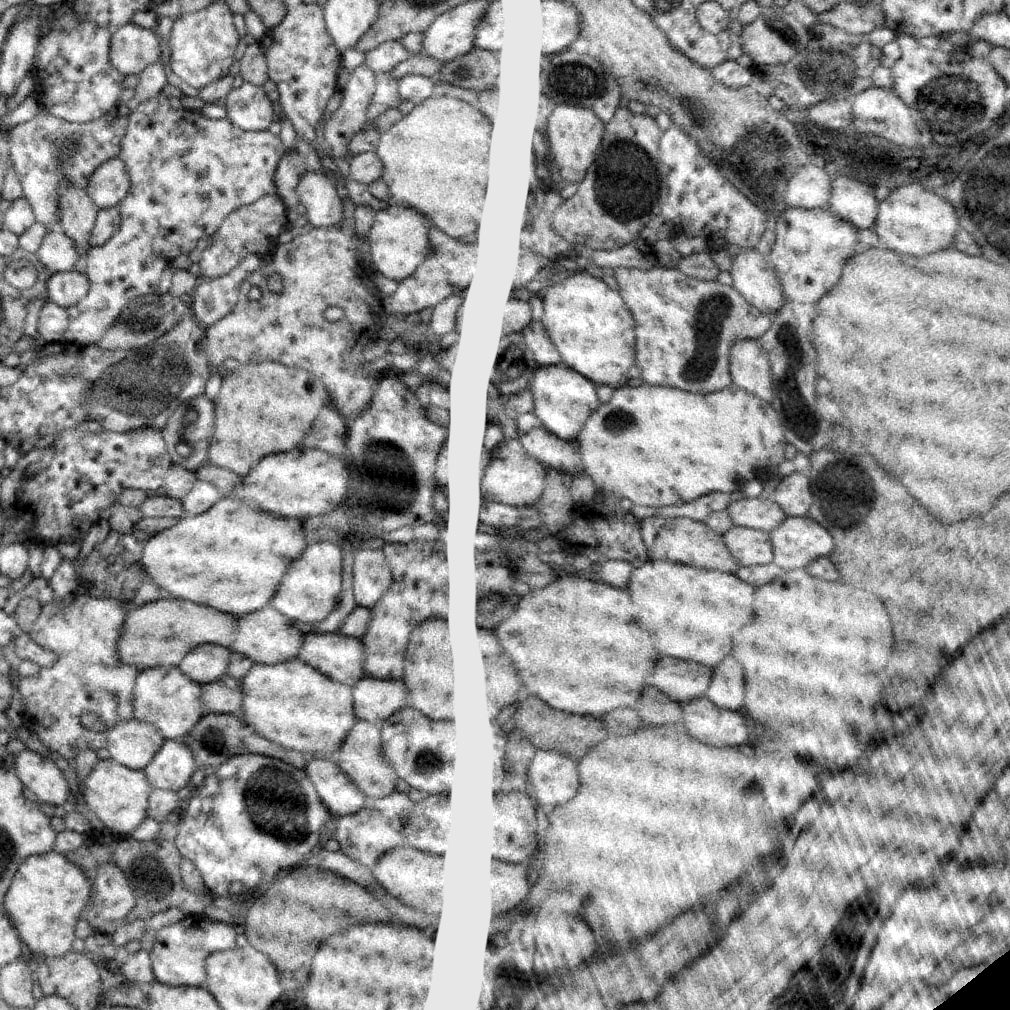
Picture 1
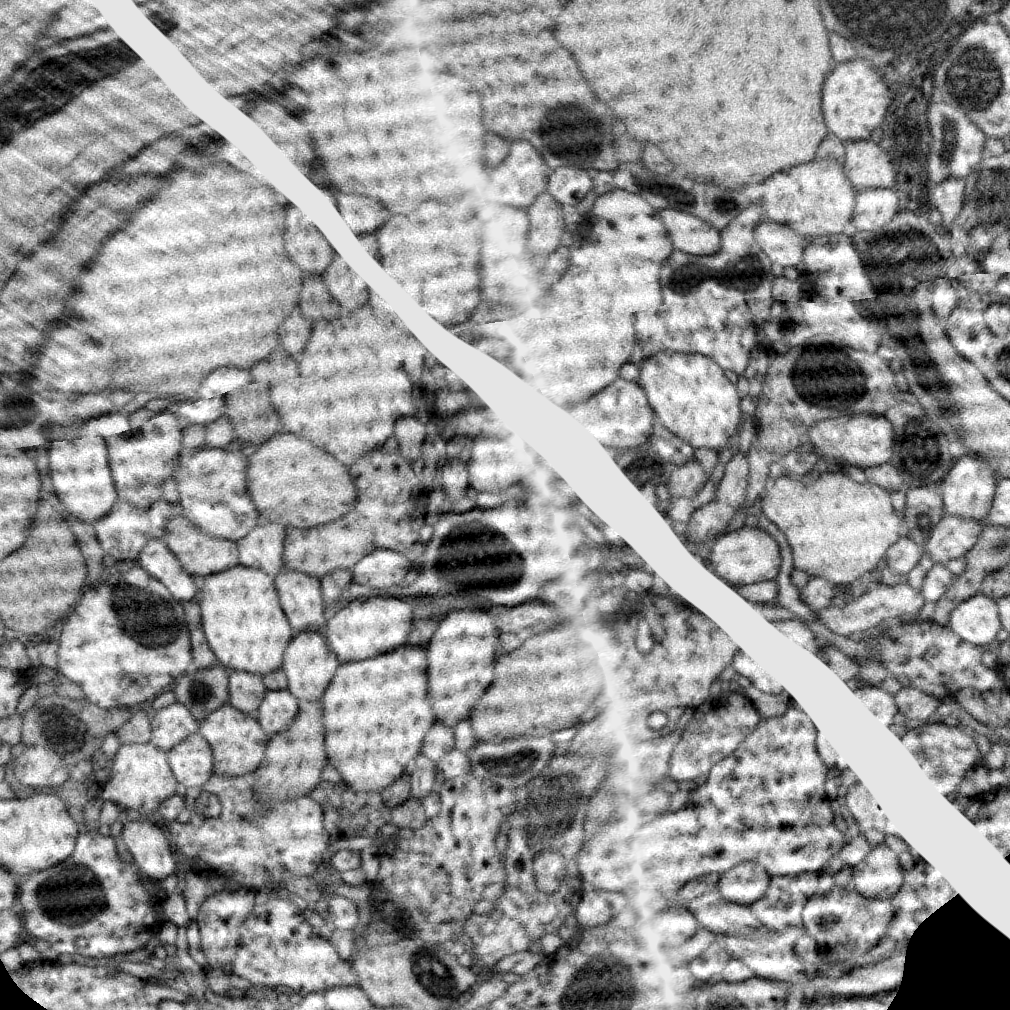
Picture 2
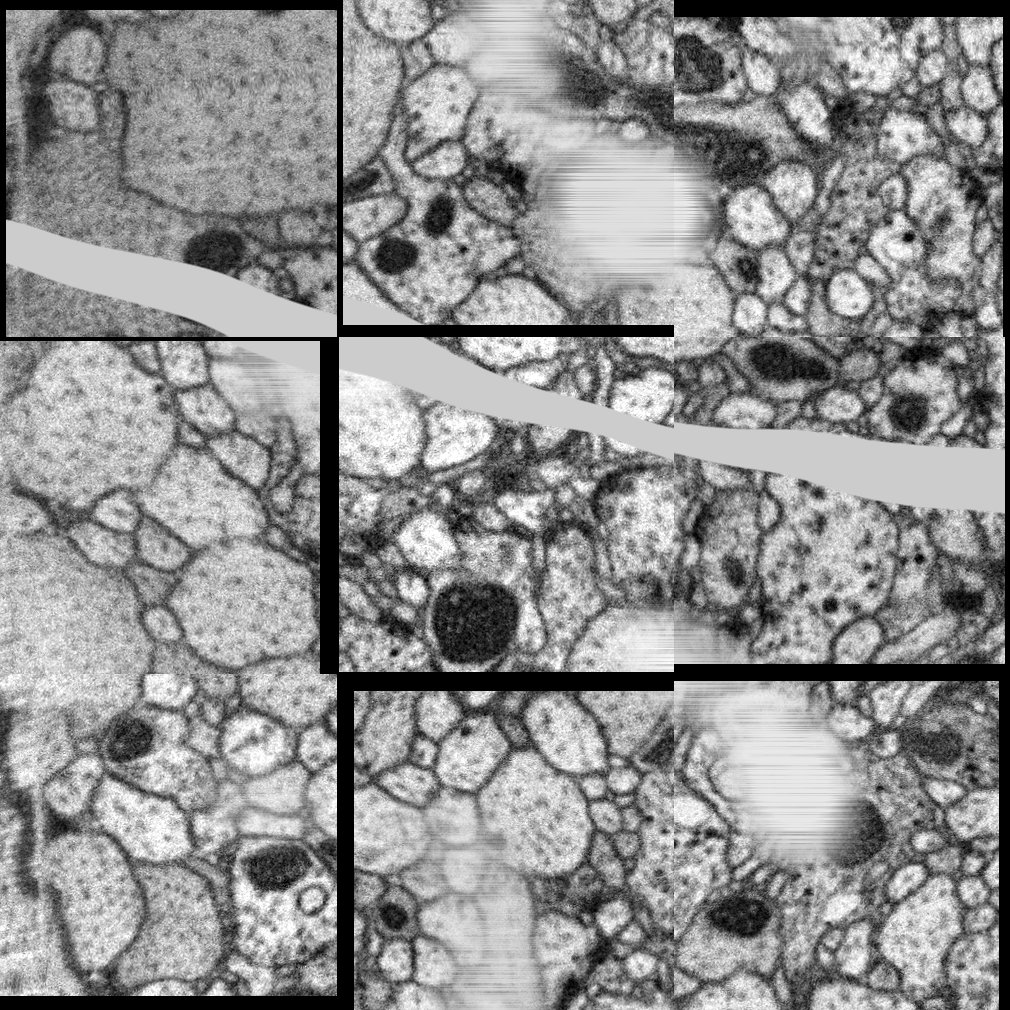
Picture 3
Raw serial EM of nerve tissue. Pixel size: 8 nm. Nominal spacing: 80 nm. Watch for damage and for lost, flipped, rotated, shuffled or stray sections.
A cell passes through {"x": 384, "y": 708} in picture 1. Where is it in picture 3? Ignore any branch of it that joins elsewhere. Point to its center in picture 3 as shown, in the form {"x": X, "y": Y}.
{"x": 316, "y": 747}

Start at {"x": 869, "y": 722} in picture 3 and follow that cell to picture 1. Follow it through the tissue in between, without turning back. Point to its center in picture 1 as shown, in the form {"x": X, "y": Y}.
{"x": 57, "y": 254}

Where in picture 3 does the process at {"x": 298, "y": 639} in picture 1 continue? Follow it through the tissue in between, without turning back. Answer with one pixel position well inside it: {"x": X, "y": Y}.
{"x": 453, "y": 818}

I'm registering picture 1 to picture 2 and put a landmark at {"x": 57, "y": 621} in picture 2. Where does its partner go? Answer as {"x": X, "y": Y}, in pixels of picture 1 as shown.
{"x": 255, "y": 890}

